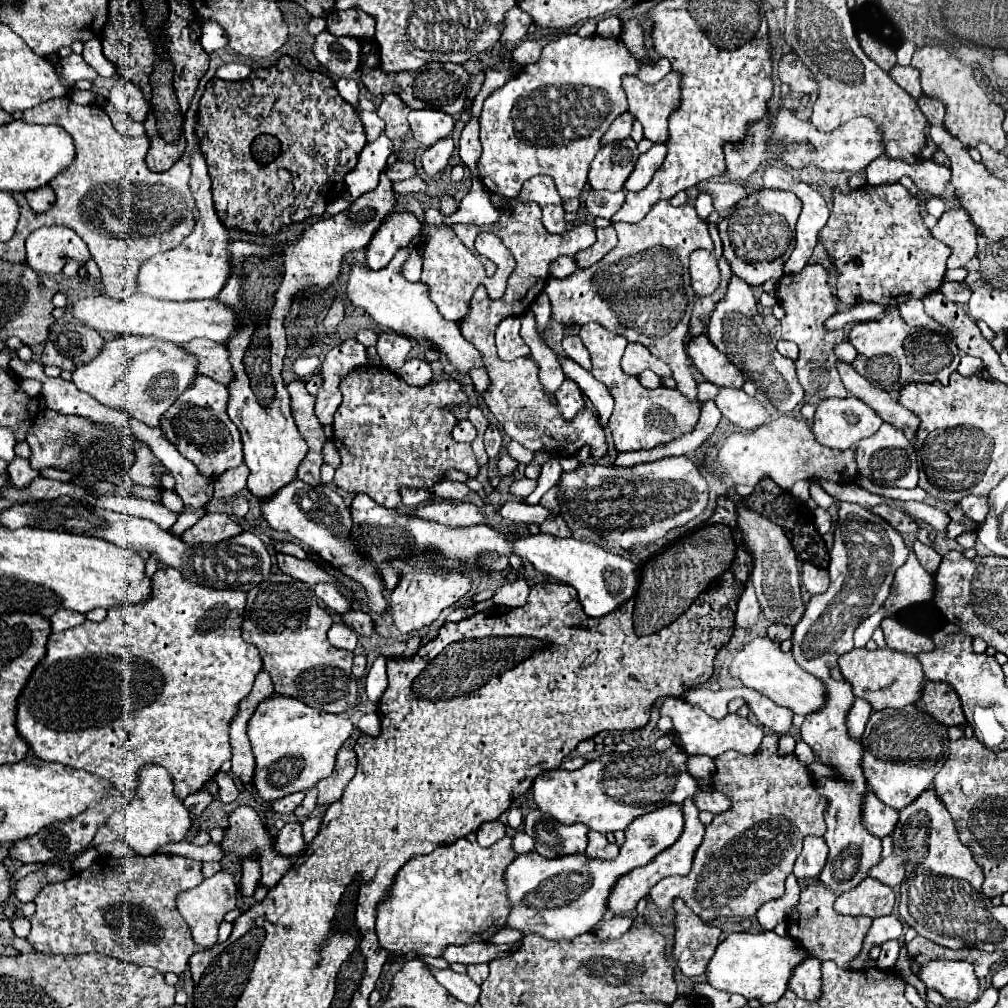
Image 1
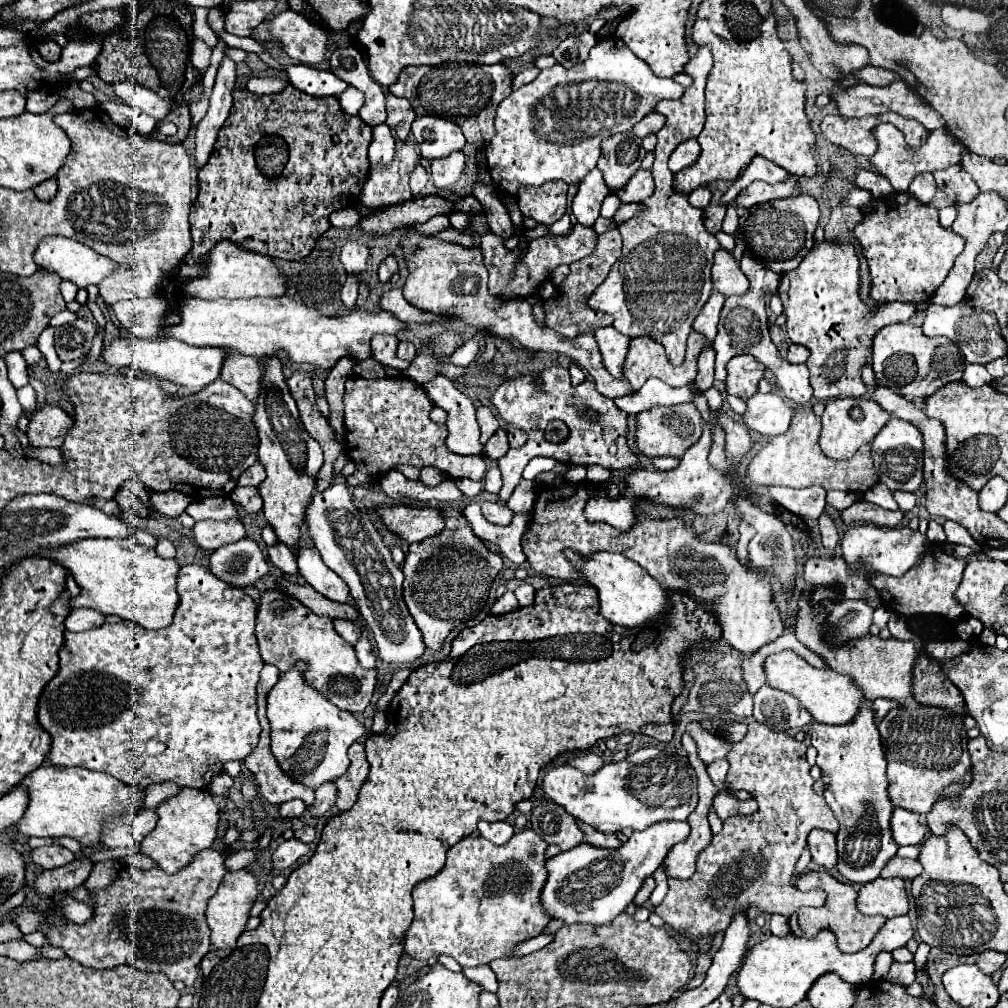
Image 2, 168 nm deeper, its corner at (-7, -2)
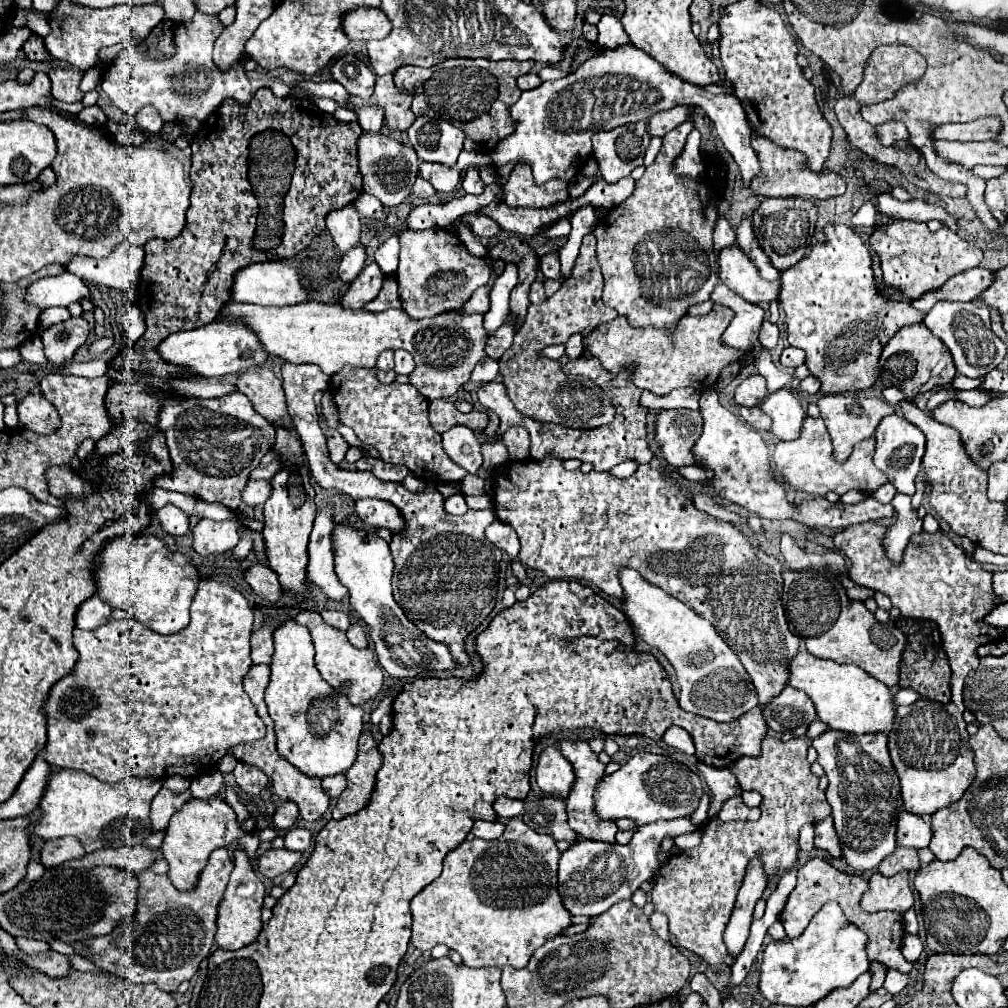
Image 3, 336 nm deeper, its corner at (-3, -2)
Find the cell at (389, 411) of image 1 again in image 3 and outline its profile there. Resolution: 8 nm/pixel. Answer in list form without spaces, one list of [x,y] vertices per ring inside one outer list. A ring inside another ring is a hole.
[[[346,366],[342,368],[338,374],[334,374],[330,378],[330,392],[334,396],[336,408],[338,408],[338,416],[340,422],[350,426],[358,440],[376,448],[380,452],[380,458],[384,462],[390,464],[404,464],[406,468],[410,468],[410,472],[428,482],[428,484],[446,484],[446,482],[460,482],[468,472],[464,468],[460,468],[458,464],[454,464],[448,454],[442,450],[442,438],[440,434],[432,428],[432,424],[428,422],[428,398],[424,398],[412,384],[398,384],[392,382],[388,386],[380,384],[374,376],[376,372],[370,368],[352,368]]]

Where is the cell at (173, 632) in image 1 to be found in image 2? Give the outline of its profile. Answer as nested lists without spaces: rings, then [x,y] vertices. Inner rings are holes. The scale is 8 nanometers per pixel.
[[[190,564],[182,566],[178,574],[178,596],[180,604],[174,616],[172,626],[162,630],[146,630],[132,620],[122,620],[118,624],[104,624],[100,628],[92,628],[86,632],[66,632],[64,646],[60,650],[60,670],[58,674],[46,684],[40,702],[38,702],[38,720],[46,732],[52,736],[52,748],[48,760],[54,766],[82,766],[88,770],[106,772],[122,782],[146,788],[154,782],[174,782],[186,788],[208,788],[214,774],[222,772],[222,764],[228,760],[242,760],[246,758],[258,744],[262,726],[256,718],[256,682],[258,674],[264,666],[260,658],[260,650],[254,636],[254,620],[256,620],[256,602],[236,586],[228,586],[224,580],[216,578],[208,568]]]

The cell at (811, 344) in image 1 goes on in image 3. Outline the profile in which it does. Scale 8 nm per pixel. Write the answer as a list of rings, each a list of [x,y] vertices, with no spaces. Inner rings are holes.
[[[844,224],[824,226],[826,242],[812,246],[810,254],[804,256],[798,264],[782,272],[780,288],[780,308],[784,310],[784,320],[788,326],[790,346],[802,348],[806,352],[806,366],[812,376],[820,380],[820,396],[838,394],[838,392],[860,392],[870,388],[880,374],[878,358],[886,342],[894,336],[900,326],[922,322],[926,316],[910,306],[910,300],[888,300],[880,296],[874,274],[870,270],[872,258],[868,248],[862,244],[860,236]]]

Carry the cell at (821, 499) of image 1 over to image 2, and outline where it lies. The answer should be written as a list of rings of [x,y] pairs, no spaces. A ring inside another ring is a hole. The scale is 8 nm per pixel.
[[[828,492],[826,496],[828,504],[836,510],[844,510],[848,506],[852,506],[856,502],[856,494],[848,494],[848,492]]]

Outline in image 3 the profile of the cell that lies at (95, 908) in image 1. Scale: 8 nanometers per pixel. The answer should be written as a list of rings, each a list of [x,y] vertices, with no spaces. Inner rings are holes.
[[[218,848],[210,854],[208,866],[200,872],[200,878],[192,890],[176,890],[166,874],[154,874],[144,870],[138,878],[138,912],[136,916],[122,920],[108,936],[86,938],[82,944],[96,968],[118,974],[132,984],[154,982],[164,992],[176,992],[178,984],[190,980],[200,962],[210,954],[216,932],[216,910],[222,900],[222,892],[232,872],[232,856],[226,848]]]

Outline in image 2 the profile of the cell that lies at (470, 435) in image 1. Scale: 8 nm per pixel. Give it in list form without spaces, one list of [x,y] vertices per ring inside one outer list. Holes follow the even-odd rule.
[[[436,378],[434,382],[428,382],[424,386],[428,398],[434,406],[440,406],[446,410],[446,448],[460,456],[472,456],[482,454],[480,444],[480,428],[476,422],[476,410],[466,394],[454,388],[454,384],[448,378]]]

